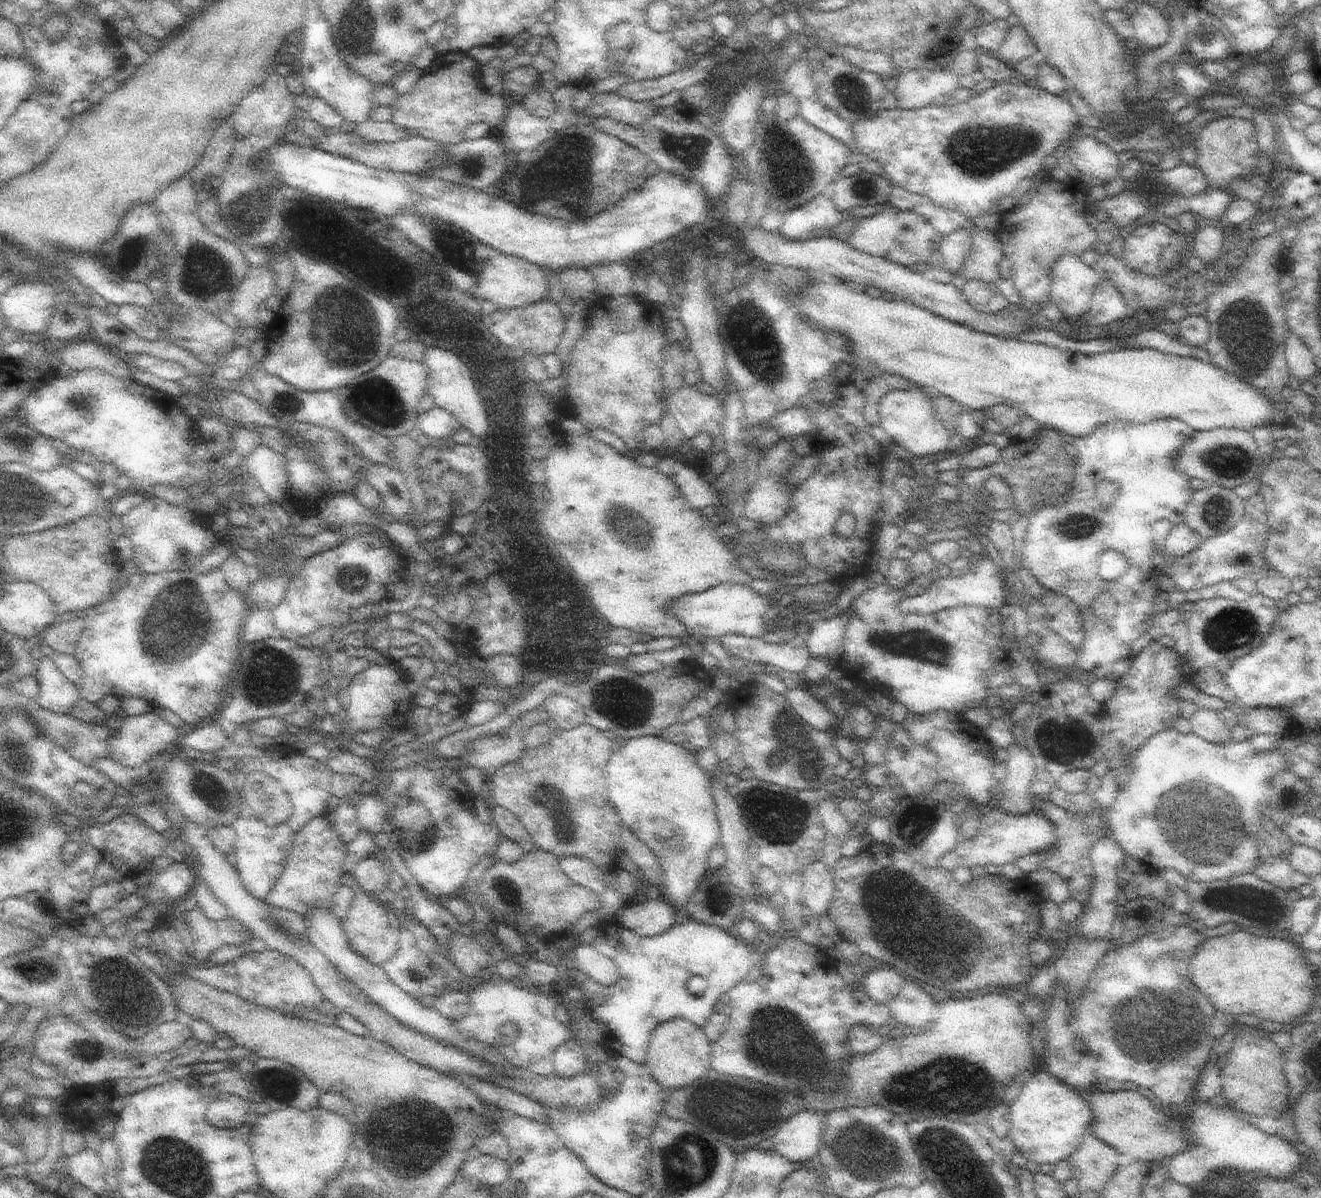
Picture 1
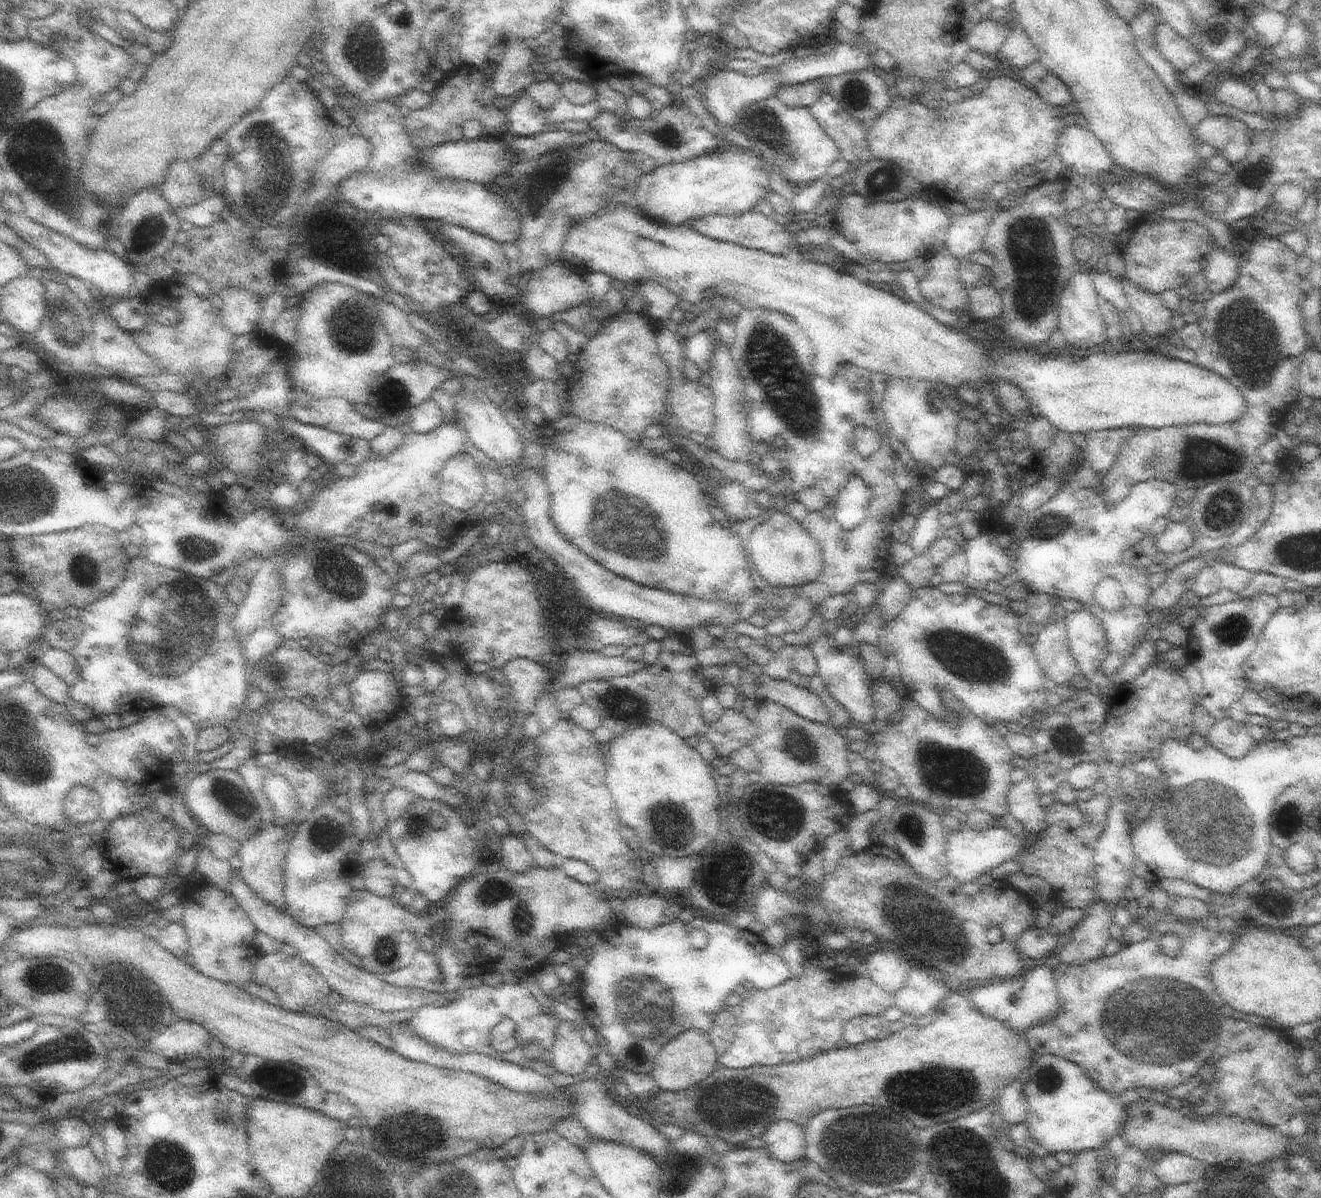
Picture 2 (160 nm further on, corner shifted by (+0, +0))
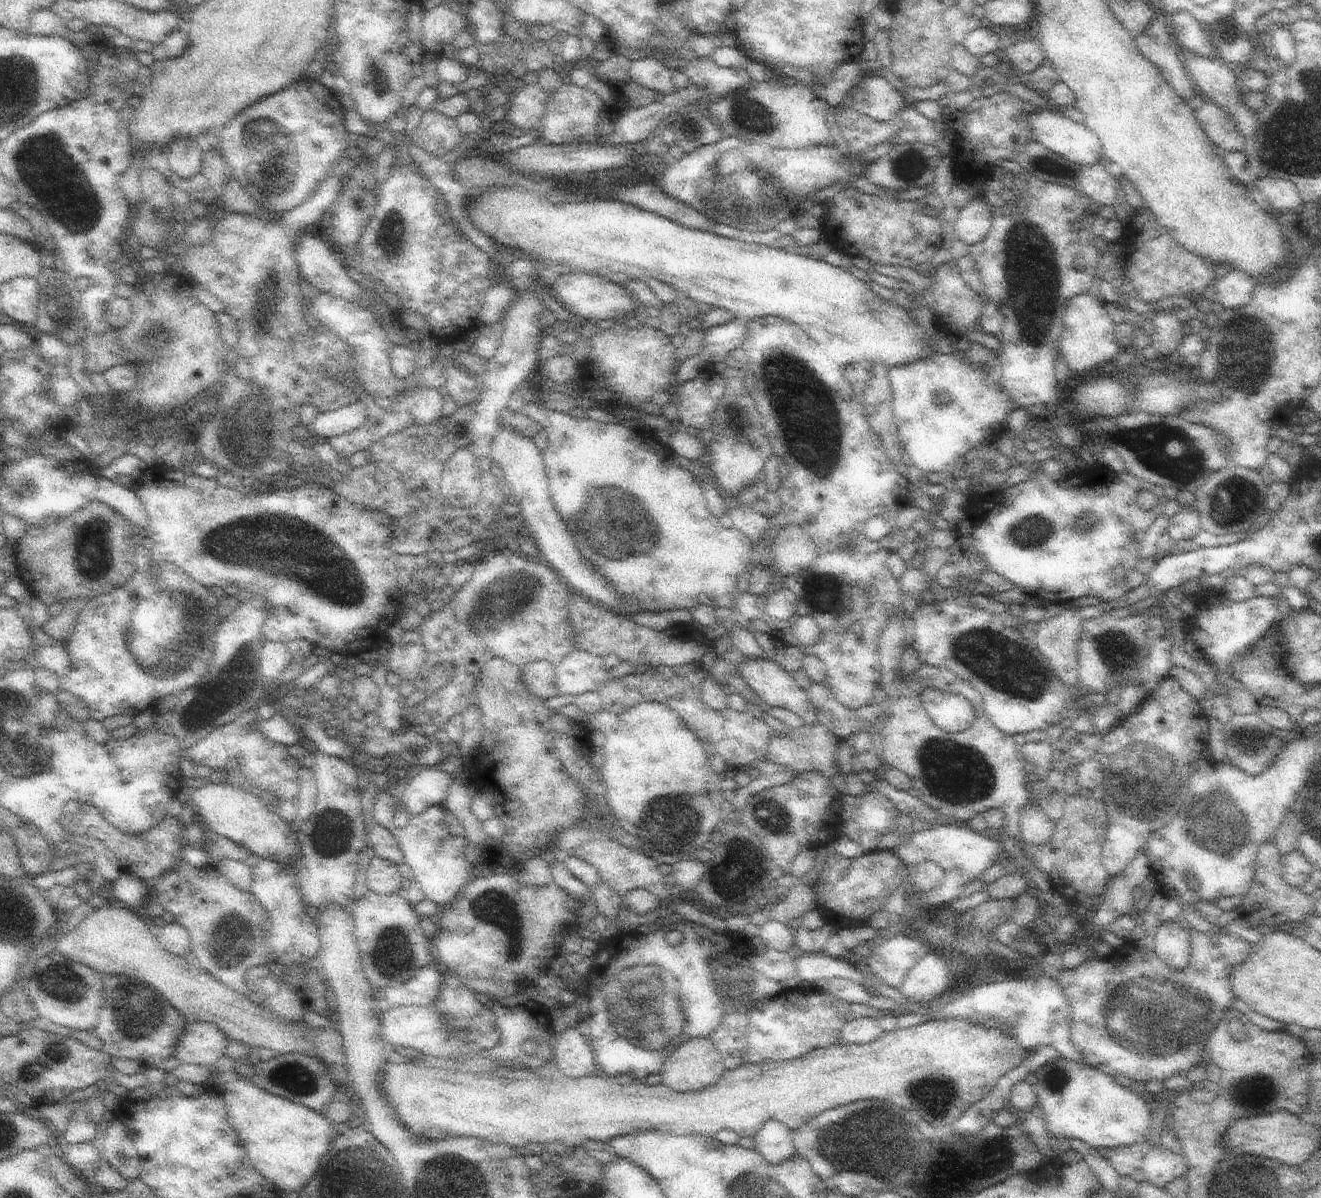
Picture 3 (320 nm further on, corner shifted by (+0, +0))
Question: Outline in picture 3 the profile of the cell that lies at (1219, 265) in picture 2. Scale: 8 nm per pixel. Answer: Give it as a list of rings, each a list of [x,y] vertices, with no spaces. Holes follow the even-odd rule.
[[[1232,269],[1214,284],[1218,308],[1239,309],[1250,304],[1255,282],[1241,270]]]

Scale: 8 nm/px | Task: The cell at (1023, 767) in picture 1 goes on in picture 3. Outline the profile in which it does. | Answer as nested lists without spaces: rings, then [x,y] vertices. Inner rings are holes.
[[[1031,802],[1021,812],[1020,828],[1025,842],[1038,846],[1050,842],[1056,825],[1042,812],[1040,806],[1036,808],[1036,805],[1032,805]]]

